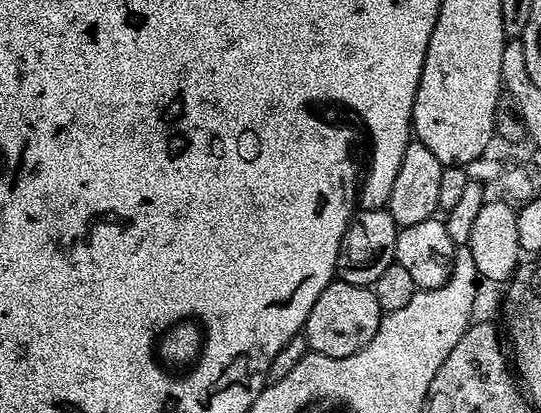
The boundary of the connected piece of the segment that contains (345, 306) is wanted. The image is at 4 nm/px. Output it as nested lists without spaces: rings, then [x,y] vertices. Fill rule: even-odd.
[[[334,279],[323,294],[315,298],[315,306],[311,306],[311,314],[305,323],[303,335],[309,344],[309,352],[318,352],[327,358],[347,358],[363,350],[367,342],[375,338],[382,315],[372,287]]]

